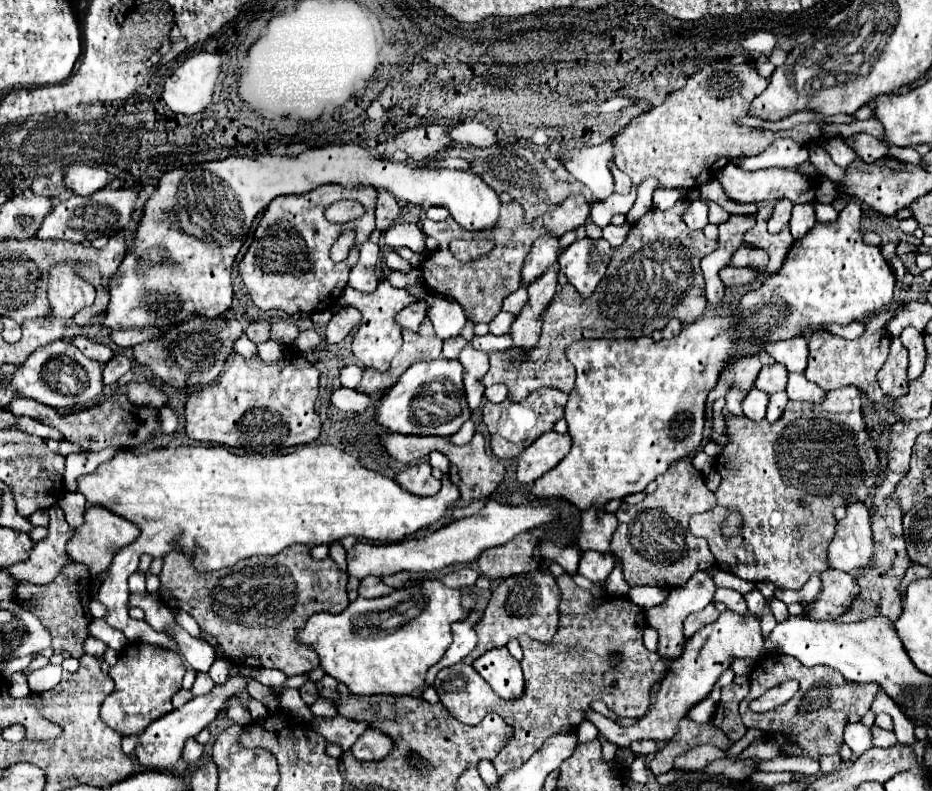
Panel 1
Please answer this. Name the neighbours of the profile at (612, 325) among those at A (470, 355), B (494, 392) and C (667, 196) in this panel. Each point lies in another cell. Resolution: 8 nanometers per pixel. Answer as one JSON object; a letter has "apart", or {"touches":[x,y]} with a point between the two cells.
{"A":{"touches":[487,371]},"B":{"touches":[502,383]},"C":{"touches":[669,207]}}

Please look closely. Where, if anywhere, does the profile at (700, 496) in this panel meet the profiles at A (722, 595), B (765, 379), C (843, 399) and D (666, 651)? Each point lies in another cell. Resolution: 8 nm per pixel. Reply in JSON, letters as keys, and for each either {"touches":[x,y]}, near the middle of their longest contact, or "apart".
{"A":"apart","B":"apart","C":{"touches":[702,536]},"D":{"touches":[691,577]}}

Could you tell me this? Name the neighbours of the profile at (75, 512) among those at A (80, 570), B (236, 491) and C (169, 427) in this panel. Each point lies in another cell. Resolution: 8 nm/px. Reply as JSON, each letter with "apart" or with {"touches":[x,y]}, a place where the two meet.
{"A":"apart","B":{"touches":[83,495]},"C":"apart"}

